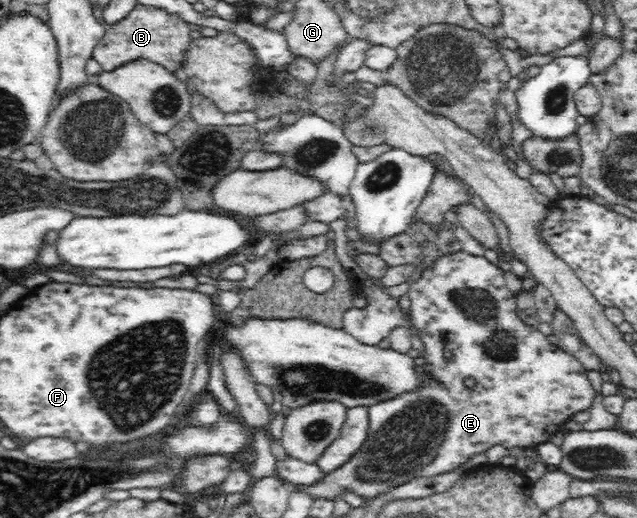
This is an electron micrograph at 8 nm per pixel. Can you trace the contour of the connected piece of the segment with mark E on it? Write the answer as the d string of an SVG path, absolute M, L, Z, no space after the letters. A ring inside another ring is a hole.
M465 251L448 252L446 255L438 257L433 263L432 267L422 272L422 276L411 284L409 290L410 301L412 302L408 314L401 312L395 301L392 301L389 294L384 292L384 287L374 278L369 278L362 284L362 293L366 297L368 306L362 309L351 309L343 315L343 330L350 334L357 342L369 346L377 346L382 339L387 338L394 328L398 326L405 326L406 328L414 327L419 333L419 337L424 344L424 365L422 370L426 374L419 375L419 385L415 389L410 389L410 392L404 392L400 396L393 397L390 400L380 402L369 408L370 425L368 428L368 438L350 462L338 468L334 472L328 473L328 478L316 486L304 486L306 491L314 498L324 497L326 499L334 499L344 490L348 489L354 493L363 496L364 498L377 497L379 494L385 493L390 488L412 482L416 478L436 476L437 474L444 474L445 472L452 472L459 466L468 464L474 456L484 454L494 446L502 446L506 450L514 450L514 448L531 448L536 450L540 444L546 441L553 441L560 435L559 427L578 414L578 412L590 412L593 408L596 396L596 390L592 388L588 380L587 369L574 356L570 356L564 352L558 345L550 345L544 334L528 325L524 324L520 315L517 313L517 305L515 295L508 290L506 286L506 278L504 278L505 270L500 266L492 264L488 258L484 256L472 256L472 254ZM466 380L474 380L474 386L466 386Z

